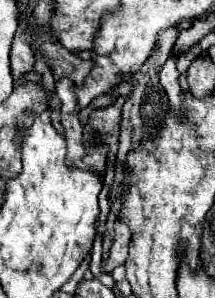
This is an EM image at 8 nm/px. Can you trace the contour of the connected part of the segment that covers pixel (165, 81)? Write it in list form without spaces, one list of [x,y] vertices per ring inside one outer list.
[[[171,56],[167,58],[167,62],[159,68],[159,80],[169,96],[169,102],[171,102],[171,108],[175,112],[181,110],[181,104],[185,104],[183,100],[183,92],[181,92],[181,86],[179,86],[179,70],[177,70],[177,58],[179,56]]]

